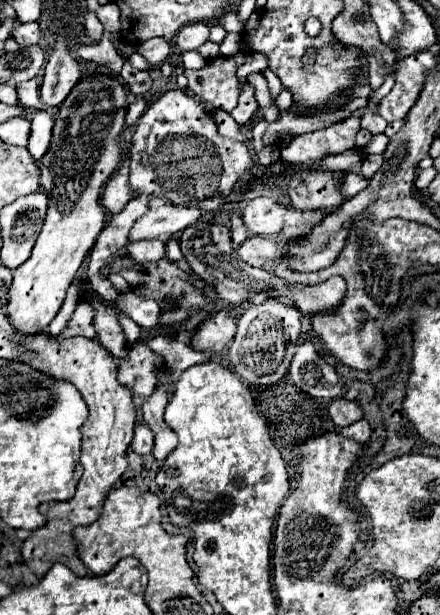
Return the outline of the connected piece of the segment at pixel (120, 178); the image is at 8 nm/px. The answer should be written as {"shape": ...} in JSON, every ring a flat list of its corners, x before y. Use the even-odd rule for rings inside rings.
{"shape":[[125,158,123,166,115,172,113,180,109,180,109,184,105,184,105,192,103,192,103,204,113,214,119,212,131,196,129,186,127,186,127,176,129,176,129,160]]}

